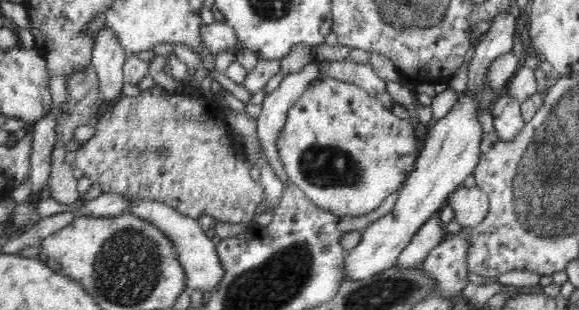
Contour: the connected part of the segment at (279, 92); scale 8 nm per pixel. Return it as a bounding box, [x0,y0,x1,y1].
[257,59,323,188]

